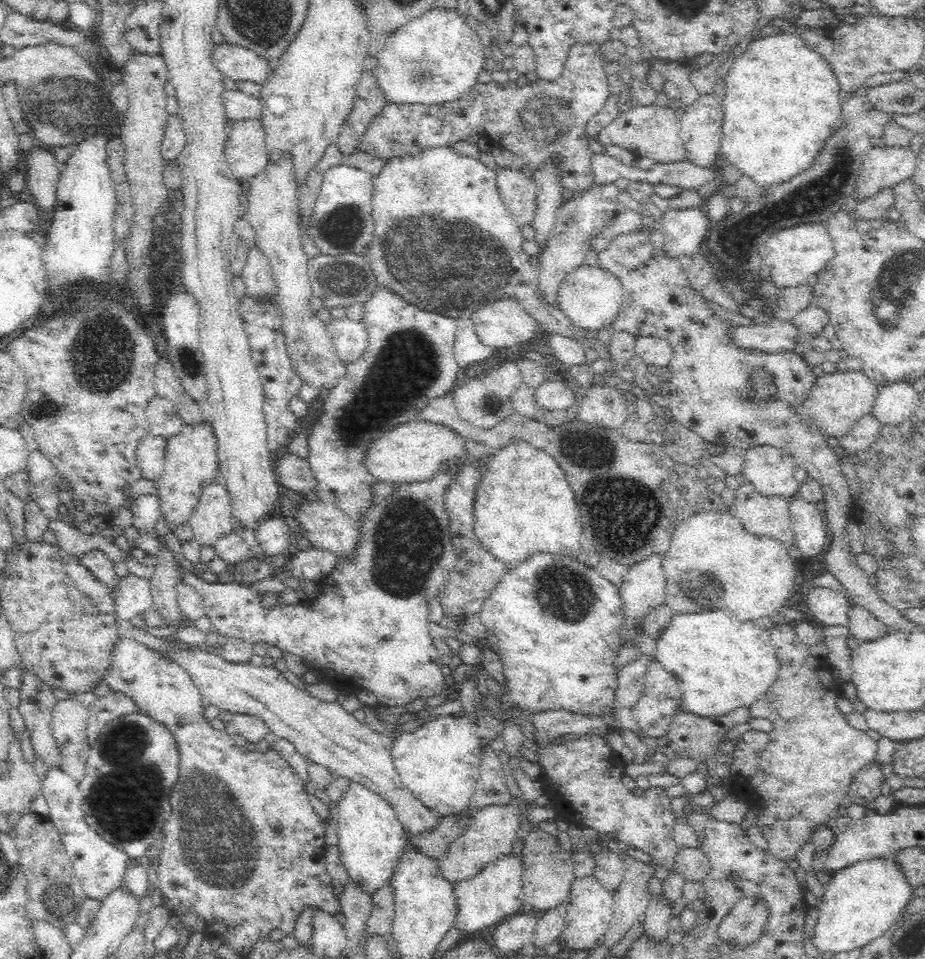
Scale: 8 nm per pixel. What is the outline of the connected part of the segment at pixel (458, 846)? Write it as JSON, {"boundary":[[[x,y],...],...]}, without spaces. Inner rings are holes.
{"boundary":[[[510,797],[505,803],[491,804],[481,808],[473,815],[466,832],[447,848],[446,854],[438,864],[440,872],[454,884],[464,877],[474,876],[488,863],[491,864],[513,855],[512,848],[517,837],[516,832],[520,828],[522,828],[522,806],[516,797]]]}

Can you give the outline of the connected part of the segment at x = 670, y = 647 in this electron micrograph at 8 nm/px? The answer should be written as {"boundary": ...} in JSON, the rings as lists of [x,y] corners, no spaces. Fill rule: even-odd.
{"boundary":[[[706,610],[706,612],[675,612],[669,616],[668,622],[661,628],[657,635],[653,638],[653,660],[656,661],[666,672],[669,672],[674,676],[680,689],[679,702],[684,707],[688,714],[699,716],[700,718],[712,718],[716,716],[722,716],[723,714],[732,712],[738,707],[750,707],[753,702],[756,702],[762,695],[766,694],[766,691],[776,682],[777,674],[779,671],[779,660],[777,659],[777,648],[773,642],[770,642],[772,638],[771,632],[766,632],[764,626],[760,624],[746,624],[746,622],[738,622],[736,616],[728,610]]]}

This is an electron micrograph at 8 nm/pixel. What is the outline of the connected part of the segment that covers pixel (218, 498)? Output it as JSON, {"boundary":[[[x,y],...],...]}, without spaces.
{"boundary":[[[221,479],[203,489],[202,496],[186,523],[192,527],[194,539],[202,547],[210,546],[218,538],[232,533],[229,507],[230,497]]]}

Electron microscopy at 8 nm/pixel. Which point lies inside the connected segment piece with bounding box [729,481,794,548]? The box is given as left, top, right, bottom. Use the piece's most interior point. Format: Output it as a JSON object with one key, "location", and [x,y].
{"location":[761,515]}

